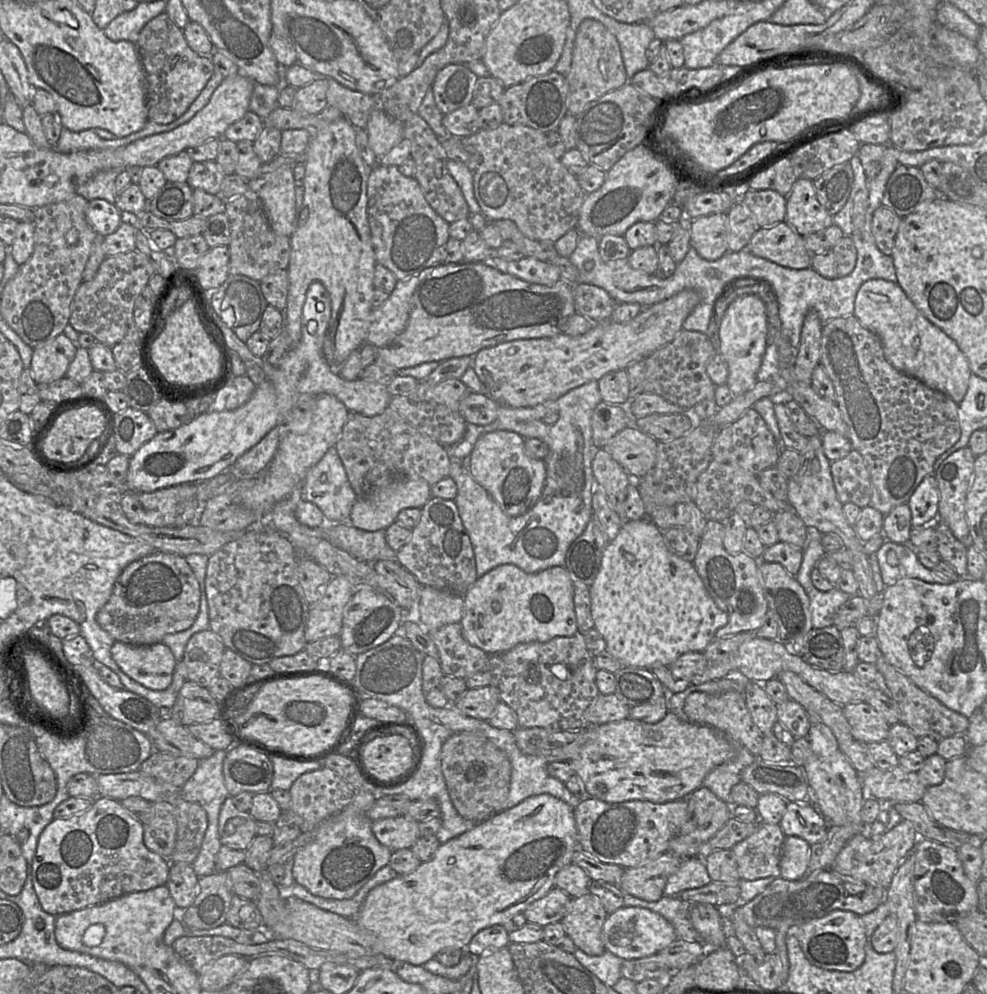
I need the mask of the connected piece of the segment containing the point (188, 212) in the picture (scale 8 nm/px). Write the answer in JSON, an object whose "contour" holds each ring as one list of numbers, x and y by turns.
{"contour":[[169,182,150,200,146,209,165,220,184,220,194,215,193,188,188,182]]}

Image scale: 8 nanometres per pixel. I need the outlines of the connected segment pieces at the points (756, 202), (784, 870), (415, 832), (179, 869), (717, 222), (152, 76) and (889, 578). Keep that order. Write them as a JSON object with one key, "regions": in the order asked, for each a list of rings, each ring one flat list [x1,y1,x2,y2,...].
{"regions":[[[747,190,742,202,753,214,758,227,785,221,786,197,774,190]],[[786,836,780,859,780,877,788,881,803,879,807,874,811,845,796,836]],[[408,816,373,821,372,831,377,840,391,851,411,848,420,837,419,822]],[[184,862,170,863,166,887,181,909,191,906,199,891,199,878,191,865]],[[715,213,689,221,691,246,708,261,720,259,728,252,727,213]],[[165,12,146,23,135,44,145,72,148,121,169,124,181,117,199,96,215,71,214,64,209,56,202,56,189,47,183,29,178,27]],[[885,541,880,549,873,554,880,565,882,581,886,586,895,585,904,578,917,578,931,584,949,584,950,578,939,576,923,566,918,559,918,553,905,544,895,544]]]}

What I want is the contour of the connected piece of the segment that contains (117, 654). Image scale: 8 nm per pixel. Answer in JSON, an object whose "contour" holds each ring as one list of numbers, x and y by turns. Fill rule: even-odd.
{"contour":[[115,641,111,656,127,676,148,689,162,691,172,682,176,660,161,642,131,645]]}

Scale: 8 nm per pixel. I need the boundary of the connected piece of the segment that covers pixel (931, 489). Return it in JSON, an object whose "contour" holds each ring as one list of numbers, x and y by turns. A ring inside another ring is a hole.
{"contour":[[934,476,926,477,916,488,907,505,913,529,924,529,938,519,940,493]]}

